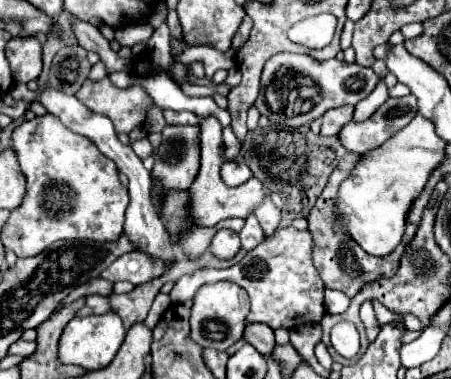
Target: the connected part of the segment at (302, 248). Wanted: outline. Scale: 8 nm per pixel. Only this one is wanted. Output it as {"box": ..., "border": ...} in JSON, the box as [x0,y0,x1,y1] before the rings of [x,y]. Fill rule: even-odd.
{"box":[172,226,326,328],"border":[[[292,226],[276,230],[272,236],[268,236],[260,246],[250,250],[242,262],[226,268],[226,270],[214,270],[214,268],[202,268],[194,274],[182,276],[172,292],[172,302],[184,302],[192,300],[196,290],[204,284],[214,284],[218,280],[234,282],[242,286],[250,296],[250,312],[248,322],[262,322],[270,328],[296,328],[304,322],[320,322],[326,314],[324,310],[324,282],[320,280],[314,264],[312,264],[312,234],[308,230],[296,230]]]}

